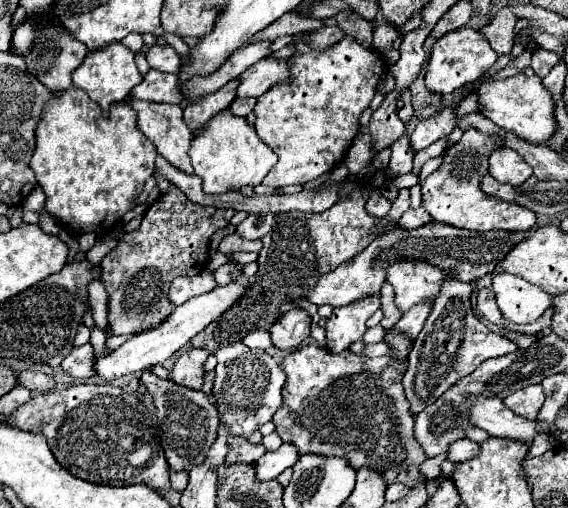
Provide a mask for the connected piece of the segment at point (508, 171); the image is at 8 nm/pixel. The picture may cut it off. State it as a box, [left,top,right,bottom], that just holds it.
[489,148,533,186]

